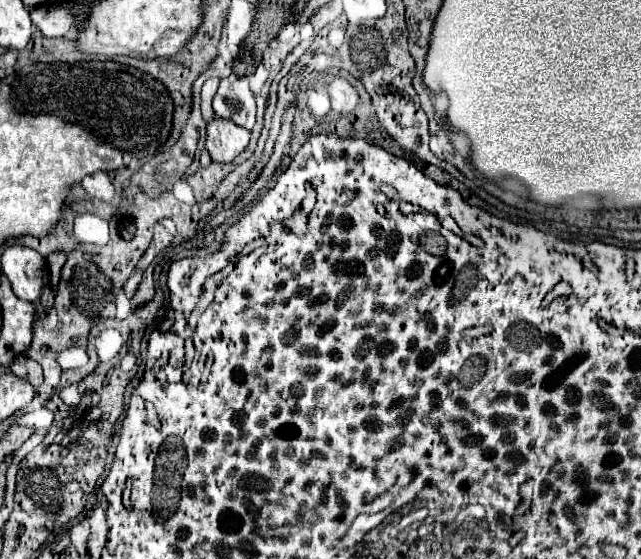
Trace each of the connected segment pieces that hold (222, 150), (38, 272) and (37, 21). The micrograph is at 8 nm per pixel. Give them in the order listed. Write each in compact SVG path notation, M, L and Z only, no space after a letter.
M217 116L207 124L207 150L213 162L231 162L247 148L247 144L249 130L243 130L243 126L235 126L235 122Z
M9 246L1 254L3 274L9 278L13 292L27 302L37 302L49 274L45 258L27 246Z
M35 6L35 10L29 12L33 24L43 32L43 36L47 36L47 38L61 38L75 24L75 12L73 10L43 12L43 8L45 6Z

